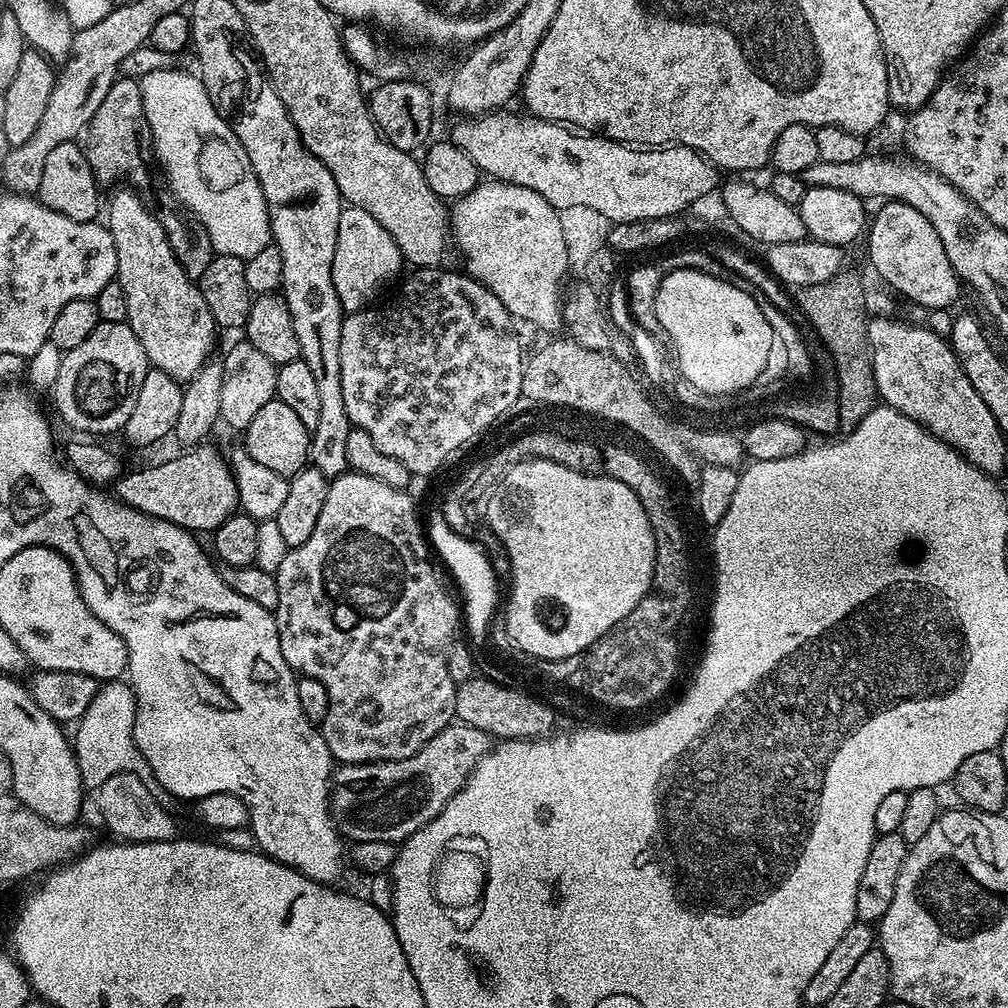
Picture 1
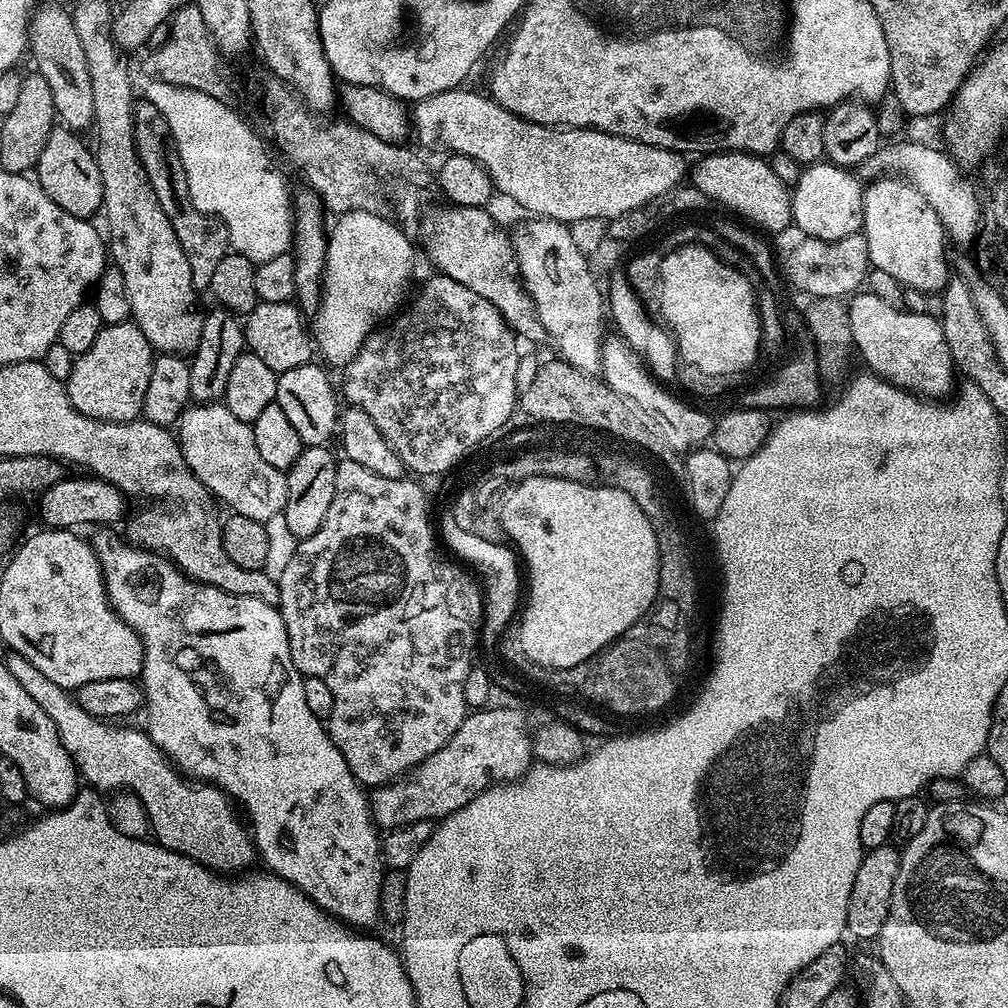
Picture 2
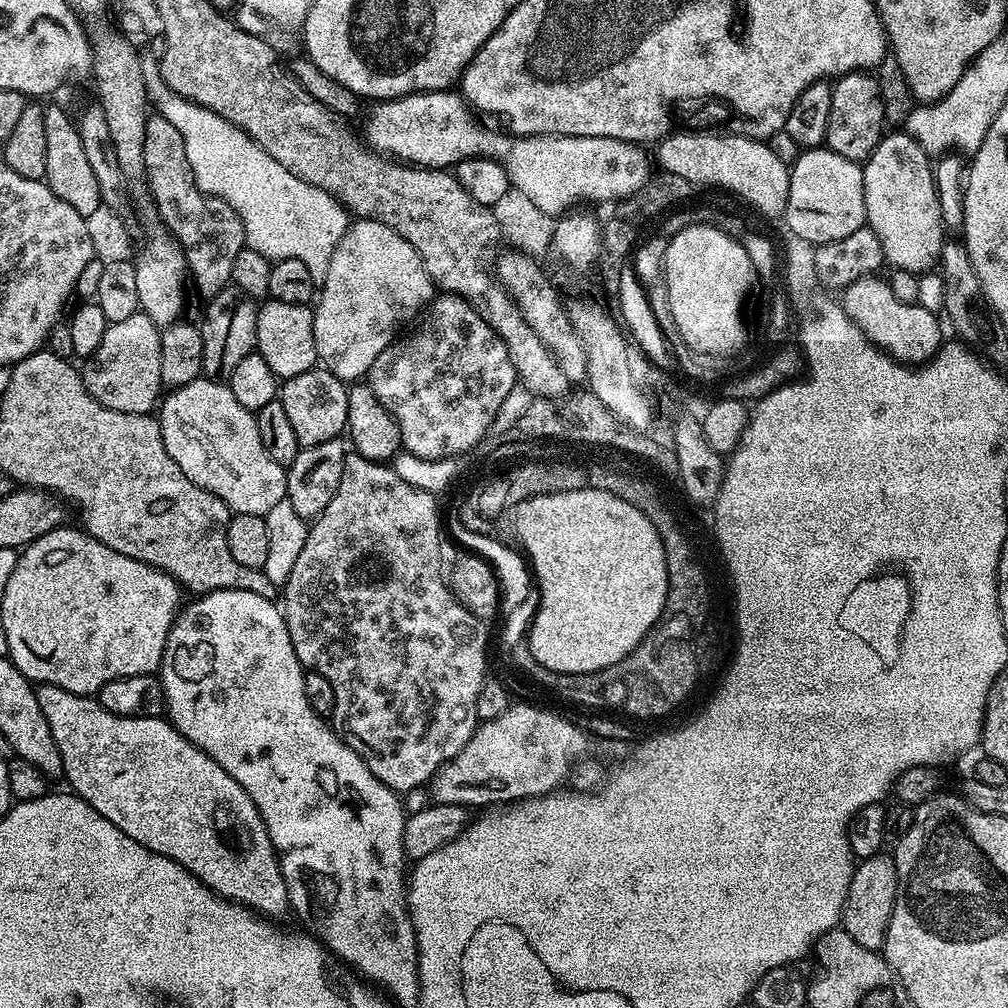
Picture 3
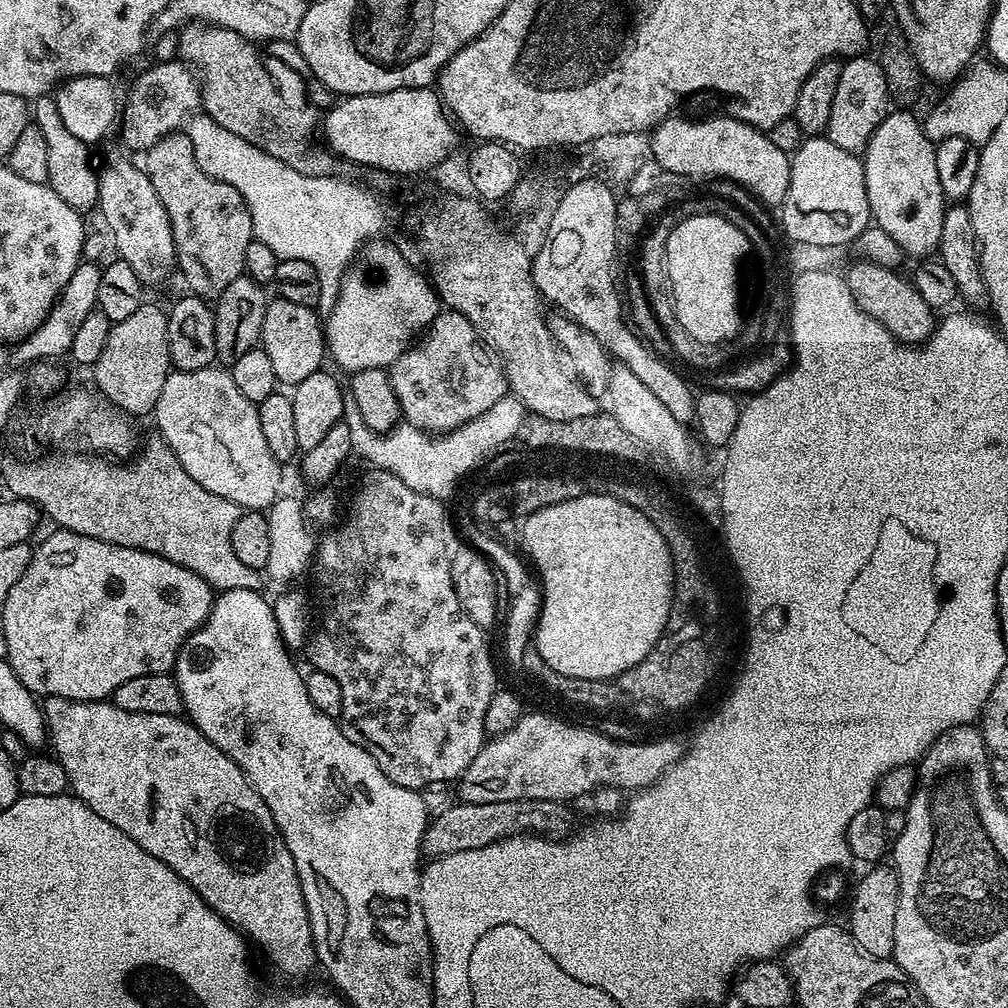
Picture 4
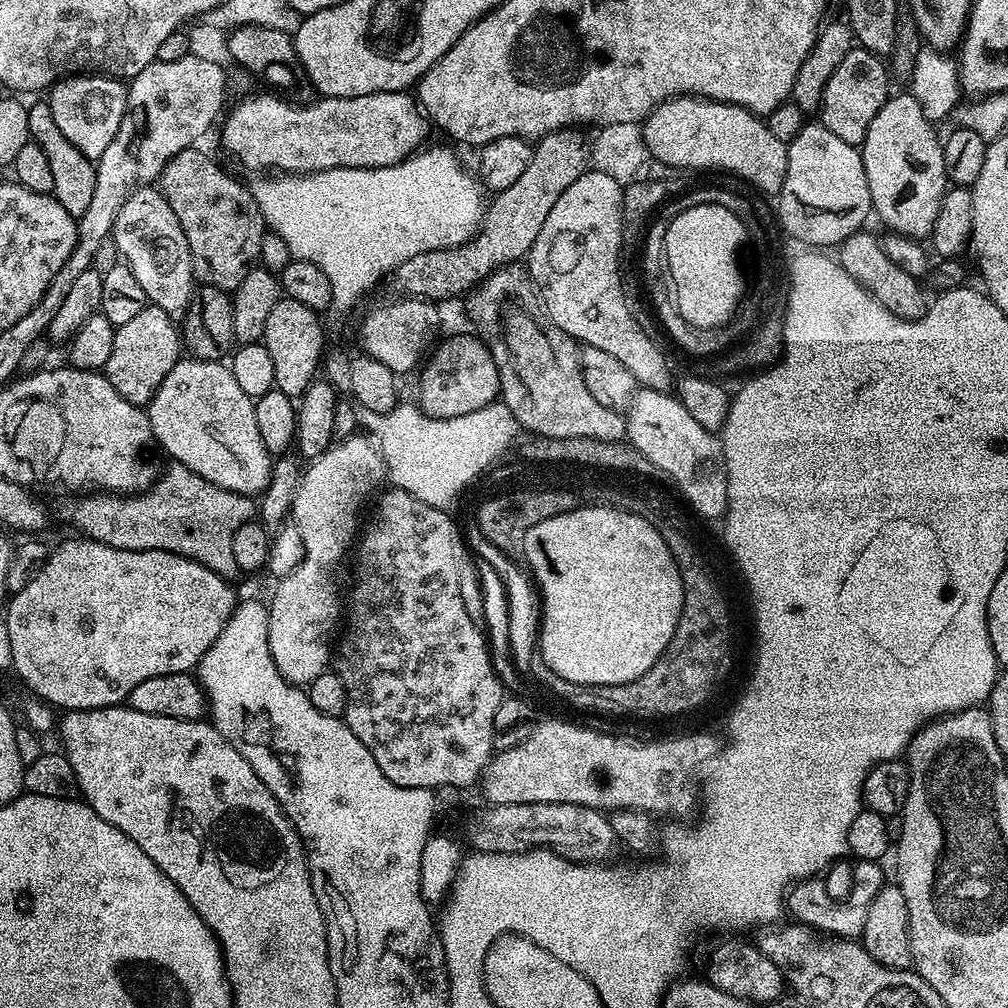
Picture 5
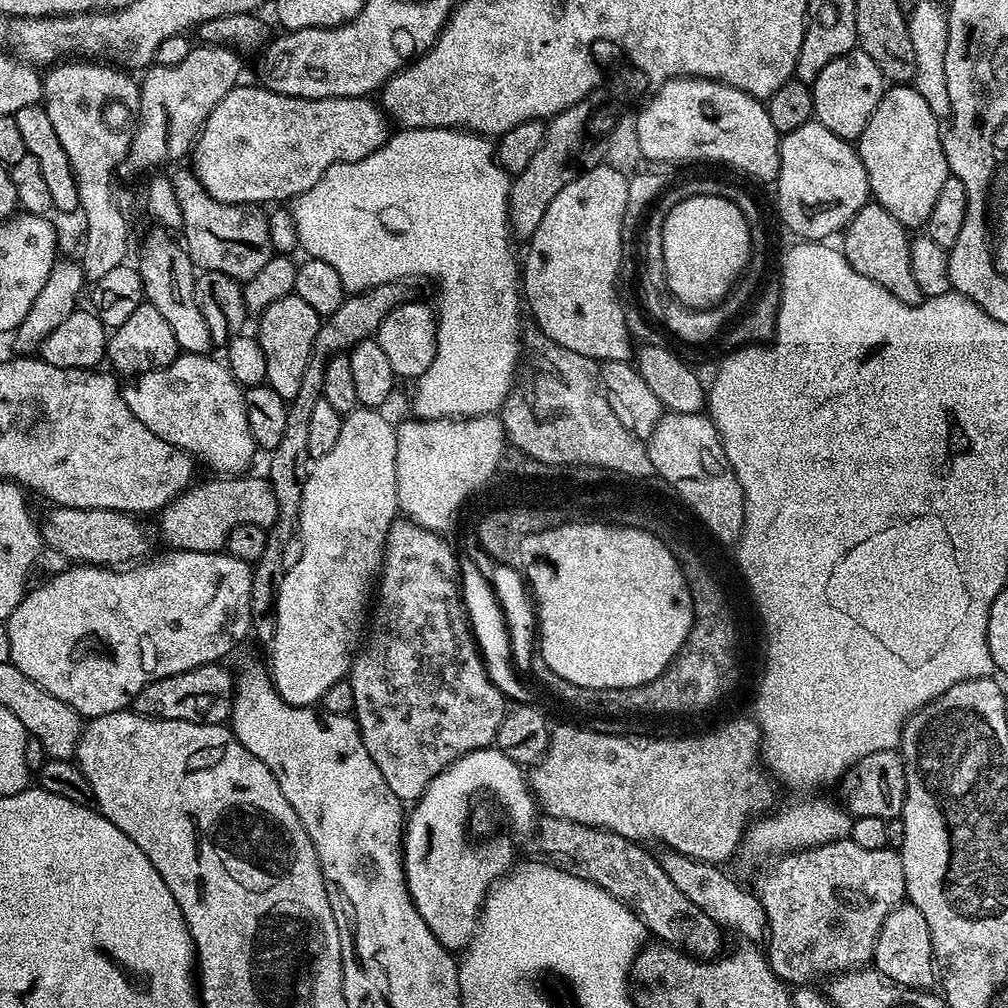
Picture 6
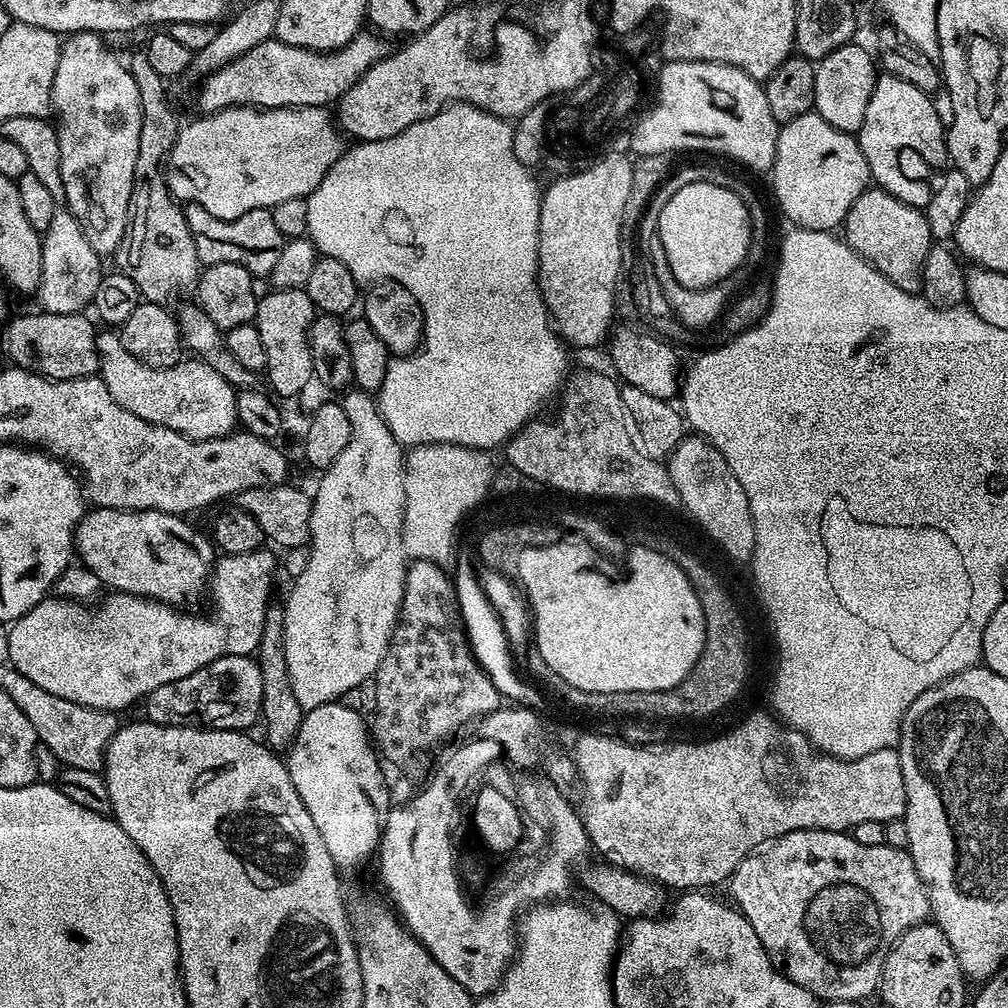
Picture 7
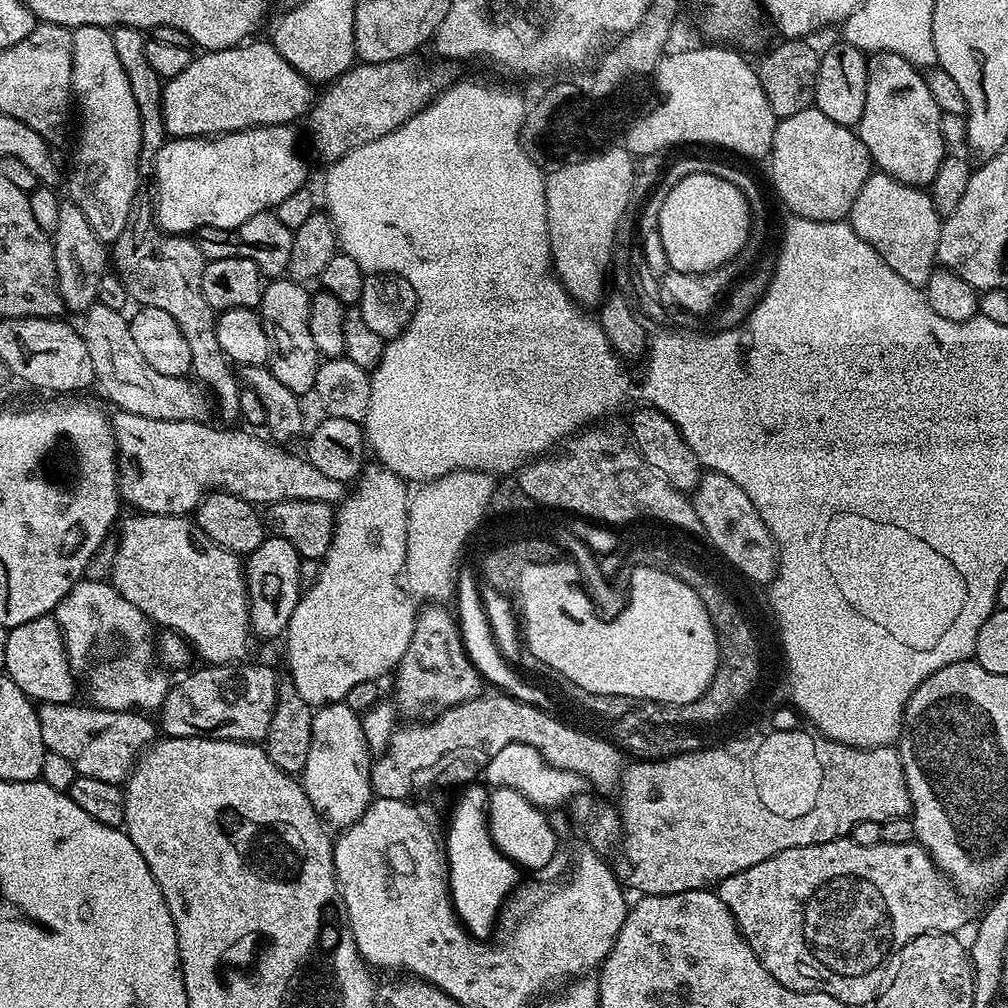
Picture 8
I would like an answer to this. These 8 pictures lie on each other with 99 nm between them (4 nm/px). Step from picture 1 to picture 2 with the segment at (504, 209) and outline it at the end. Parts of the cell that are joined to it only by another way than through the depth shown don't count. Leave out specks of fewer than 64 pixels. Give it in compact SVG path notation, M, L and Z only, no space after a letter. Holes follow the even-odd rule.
M543 218L528 221L514 232L516 271L540 315L547 339L552 339L560 347L559 355L580 372L599 373L600 348L606 339L606 300L591 277L589 257L574 244L567 223Z

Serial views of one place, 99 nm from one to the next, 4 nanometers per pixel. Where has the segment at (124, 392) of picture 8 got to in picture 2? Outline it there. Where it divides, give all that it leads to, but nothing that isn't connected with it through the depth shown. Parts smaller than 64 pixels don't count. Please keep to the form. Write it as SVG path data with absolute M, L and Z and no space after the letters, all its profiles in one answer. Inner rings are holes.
M213 402L185 408L179 428L180 453L186 466L219 503L221 500L237 516L255 520L266 521L283 513L288 477L258 454L251 424L234 418L224 403Z

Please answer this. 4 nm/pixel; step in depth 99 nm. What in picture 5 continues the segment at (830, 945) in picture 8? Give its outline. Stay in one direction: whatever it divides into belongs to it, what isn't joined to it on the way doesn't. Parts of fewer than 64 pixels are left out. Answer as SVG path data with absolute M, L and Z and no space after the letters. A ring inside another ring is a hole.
M861 860L855 865L856 881L852 884L852 893L849 894L848 900L839 904L838 901L832 900L828 893L826 885L820 881L820 878L809 878L801 880L789 891L786 897L786 908L789 913L793 912L795 919L801 924L808 925L809 928L815 929L821 934L827 934L837 938L856 938L864 931L866 914L870 902L882 890L886 883L886 877L879 863L875 860Z

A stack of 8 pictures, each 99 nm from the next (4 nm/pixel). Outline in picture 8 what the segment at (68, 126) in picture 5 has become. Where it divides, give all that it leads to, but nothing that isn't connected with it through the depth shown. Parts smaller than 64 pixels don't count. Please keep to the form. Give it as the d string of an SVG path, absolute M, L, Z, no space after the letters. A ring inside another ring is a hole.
M78 26L72 33L72 94L75 107L80 107L80 137L72 152L72 173L67 173L67 199L76 204L85 215L90 228L105 246L116 243L118 234L126 230L132 205L138 199L140 188L140 147L142 146L142 122L138 118L138 102L130 90L126 70L114 54L114 38L109 29L102 26Z

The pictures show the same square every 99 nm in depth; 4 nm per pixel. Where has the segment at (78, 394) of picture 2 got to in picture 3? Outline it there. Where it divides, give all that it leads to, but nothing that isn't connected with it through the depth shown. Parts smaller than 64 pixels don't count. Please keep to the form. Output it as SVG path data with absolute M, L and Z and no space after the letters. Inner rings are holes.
M141 311L130 314L130 318L122 322L109 324L106 334L102 334L102 342L98 342L98 350L87 357L85 364L88 365L82 368L90 398L110 410L122 410L126 414L151 413L162 396L160 333L157 324Z

